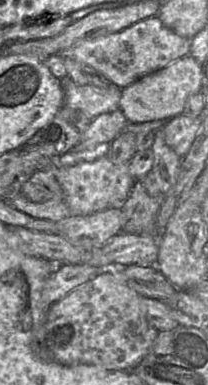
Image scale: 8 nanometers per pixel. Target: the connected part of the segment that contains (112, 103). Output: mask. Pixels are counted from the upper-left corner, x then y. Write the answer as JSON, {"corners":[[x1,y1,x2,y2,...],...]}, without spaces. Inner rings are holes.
{"corners":[[68,75,61,78,64,105,82,111,90,119,120,109,122,89,111,84,108,89,78,85]]}

